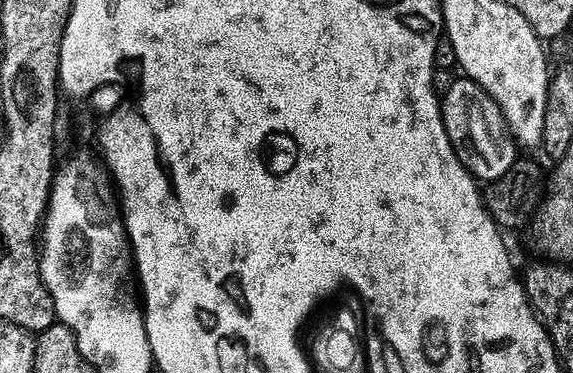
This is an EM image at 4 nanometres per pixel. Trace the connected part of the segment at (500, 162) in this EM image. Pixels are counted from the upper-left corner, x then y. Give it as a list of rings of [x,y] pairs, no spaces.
[[[456,77],[440,99],[445,131],[471,175],[481,182],[494,183],[515,168],[520,152],[517,140],[508,138],[506,120],[498,102],[474,79]]]

